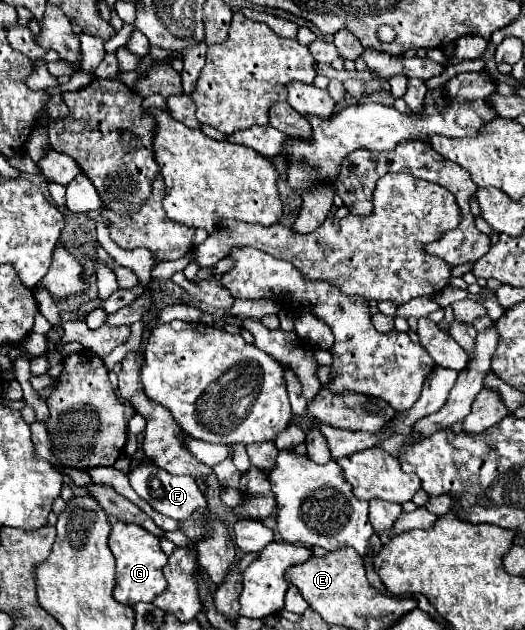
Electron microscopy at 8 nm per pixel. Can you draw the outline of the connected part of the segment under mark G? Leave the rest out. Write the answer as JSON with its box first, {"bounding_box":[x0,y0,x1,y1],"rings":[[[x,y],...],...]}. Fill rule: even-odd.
{"bounding_box":[108,521,168,605],"rings":[[[116,521],[112,525],[108,547],[112,555],[116,557],[116,587],[114,587],[114,599],[124,605],[134,605],[138,601],[150,603],[154,597],[166,591],[166,579],[162,569],[168,563],[168,555],[160,549],[158,537],[152,533],[146,533],[140,525],[130,525],[124,521]]]}

